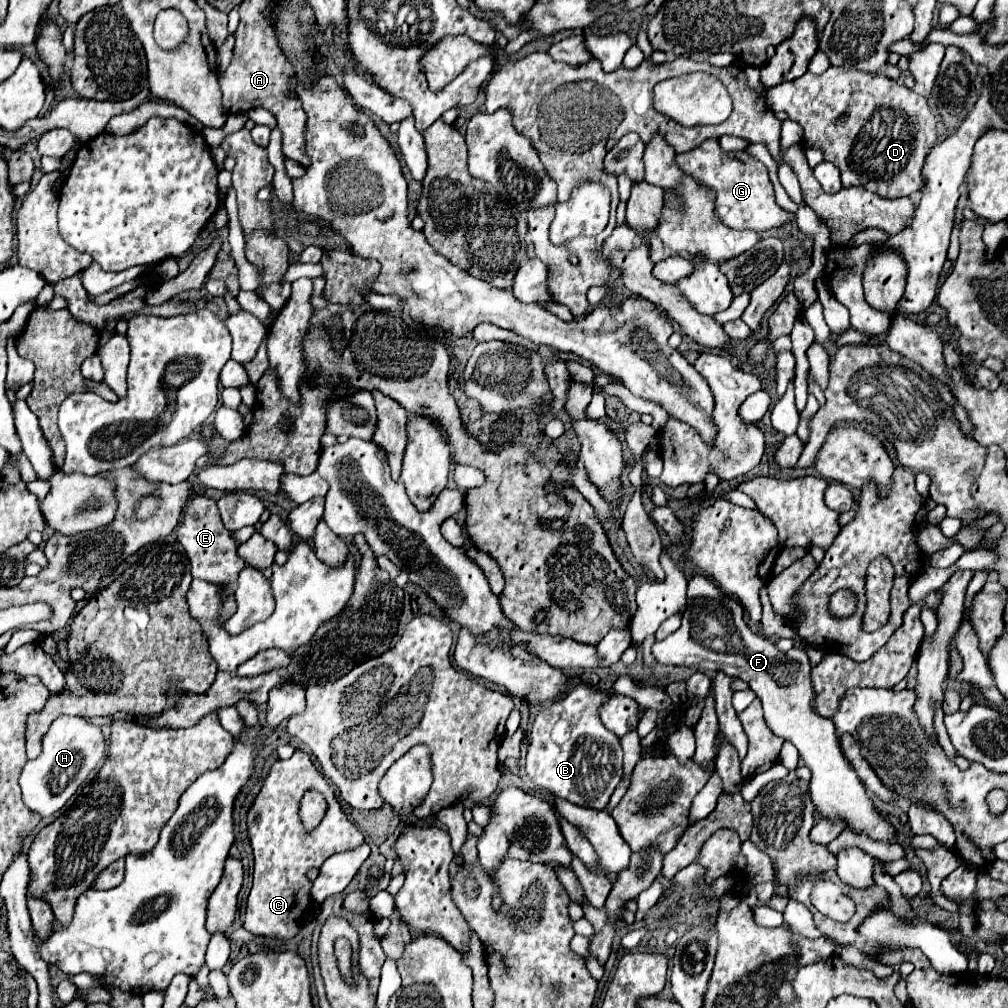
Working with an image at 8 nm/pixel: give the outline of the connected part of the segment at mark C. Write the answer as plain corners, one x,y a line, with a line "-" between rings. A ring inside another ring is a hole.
296,749
290,759
274,761
260,793
248,809
246,823
254,851
254,885
248,895
244,929
252,935
292,939
300,933
306,915
312,911
312,881
306,881
306,873
320,867
334,853
360,847
364,835
350,823
326,777
304,749
-
308,789
320,791
328,803
324,819
312,831
304,831
300,823
300,799

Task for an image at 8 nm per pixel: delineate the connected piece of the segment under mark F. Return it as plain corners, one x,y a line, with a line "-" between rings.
694,575
694,579
688,583
688,607
682,615
680,629
664,641
656,641
652,653
662,665
692,667
694,671
704,673
724,671
746,681
764,705
768,727
776,735
794,743
800,751
800,757
804,759
804,765
810,769
812,779
808,791
816,813
830,823
842,821
844,827
852,827
854,831
864,833
874,841
894,843
898,839
896,827
876,811
864,783
840,747
840,735
834,723
818,715
814,707
816,691
810,679
812,665
806,649
792,647
786,653
778,651
768,639
752,633
742,615
744,609
740,603
726,597
706,577

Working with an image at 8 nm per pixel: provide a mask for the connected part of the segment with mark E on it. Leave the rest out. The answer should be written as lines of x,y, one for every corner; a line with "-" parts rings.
200,495
200,497
194,497
186,505
184,517
178,525
178,541
190,559
192,577
196,577
196,579
204,579
204,581
216,583
216,585
230,585
230,583
236,583
238,573
246,565
236,555
236,541
230,537
230,531
222,525
220,511
218,511
214,499

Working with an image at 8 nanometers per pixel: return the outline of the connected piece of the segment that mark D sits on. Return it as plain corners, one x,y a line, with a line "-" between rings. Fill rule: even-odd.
830,67
822,75
806,73
794,81
786,81
768,89
766,103
770,105
770,109
786,111
792,121
804,127
804,149
822,149
824,161
830,161
840,169
842,187
864,187
866,191
872,191
886,199
912,195
924,187
922,169
924,159
928,157
936,141
936,119
928,107
926,97
914,93
906,85
886,75
868,75
862,71
-
844,111
848,111
850,117
846,123
838,123

